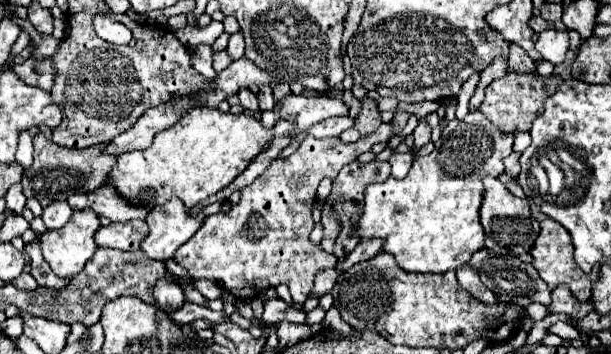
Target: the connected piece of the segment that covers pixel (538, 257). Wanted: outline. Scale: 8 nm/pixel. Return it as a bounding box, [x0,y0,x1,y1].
[529,206,595,302]

